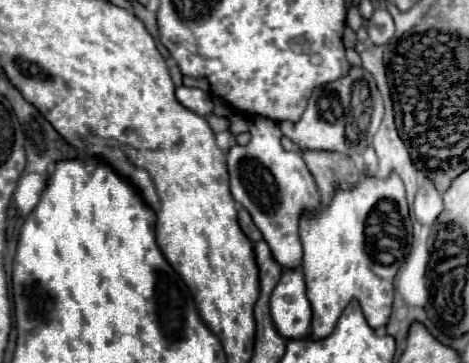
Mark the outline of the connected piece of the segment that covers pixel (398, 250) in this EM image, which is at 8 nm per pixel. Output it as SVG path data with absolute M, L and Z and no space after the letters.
M398 175L388 179L364 177L350 191L336 191L334 201L328 209L318 209L310 215L304 215L300 221L300 239L304 249L302 271L306 277L306 291L314 311L312 317L312 333L310 339L326 339L330 331L334 331L338 317L346 309L350 301L358 301L362 313L372 329L386 327L392 313L394 299L394 275L404 263L410 247L412 247L412 223L408 217L408 203L404 185Z

